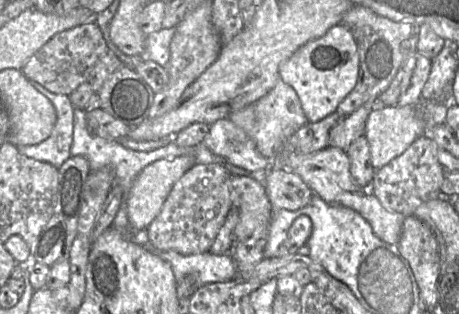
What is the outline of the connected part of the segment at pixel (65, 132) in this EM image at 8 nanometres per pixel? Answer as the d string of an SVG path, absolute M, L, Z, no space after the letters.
M35 81L32 86L53 104L57 119L50 136L36 145L17 146L22 155L59 168L71 155L74 107L69 96L48 91Z

